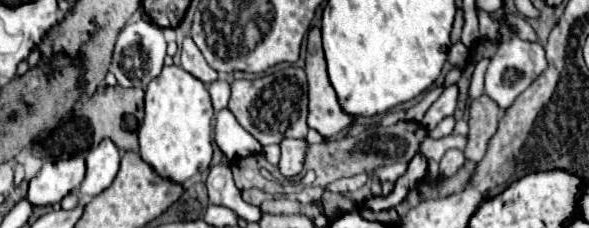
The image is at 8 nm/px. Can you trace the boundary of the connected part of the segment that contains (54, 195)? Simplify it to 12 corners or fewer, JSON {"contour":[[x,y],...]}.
{"contour":[[81,156],[45,162],[29,182],[33,206],[61,202],[81,186]]}

